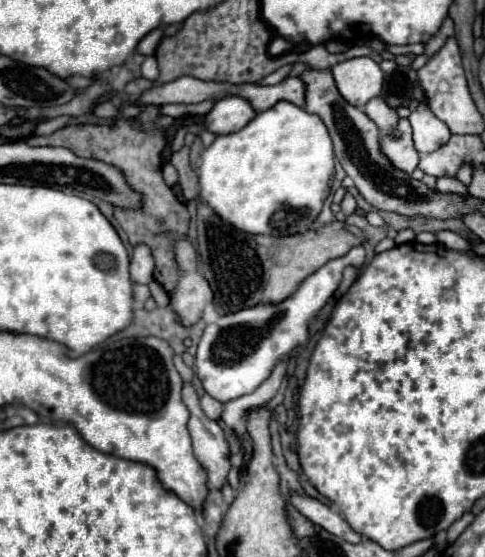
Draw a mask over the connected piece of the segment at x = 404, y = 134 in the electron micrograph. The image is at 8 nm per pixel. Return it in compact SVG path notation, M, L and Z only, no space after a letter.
M407 118L399 120L399 134L401 134L399 138L391 138L391 140L387 140L387 136L383 136L381 150L395 164L395 168L411 174L419 164L419 152L413 146L411 124Z

